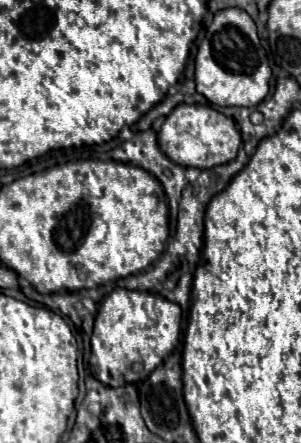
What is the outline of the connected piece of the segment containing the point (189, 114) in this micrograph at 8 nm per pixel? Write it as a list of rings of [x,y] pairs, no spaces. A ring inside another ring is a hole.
[[[178,104],[164,120],[158,132],[158,146],[160,150],[176,164],[188,168],[214,168],[220,164],[228,164],[236,158],[238,148],[242,146],[242,136],[236,124],[226,118],[222,112],[214,110],[212,106],[202,104]]]

